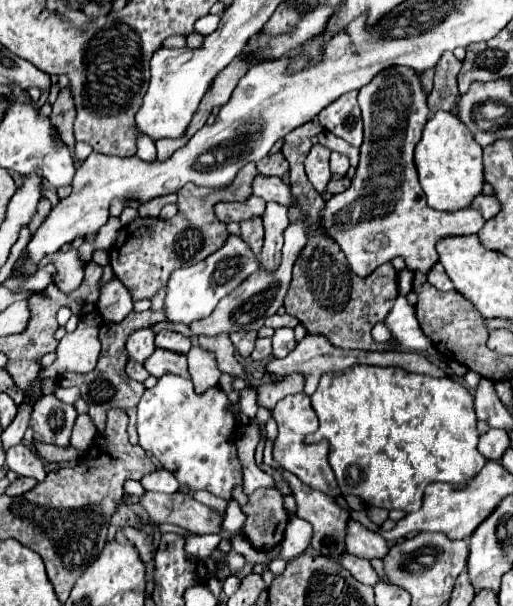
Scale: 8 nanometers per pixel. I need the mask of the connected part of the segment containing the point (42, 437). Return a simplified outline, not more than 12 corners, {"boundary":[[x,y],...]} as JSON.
{"boundary":[[53,394],[35,404],[35,440],[67,448],[77,410]]}

